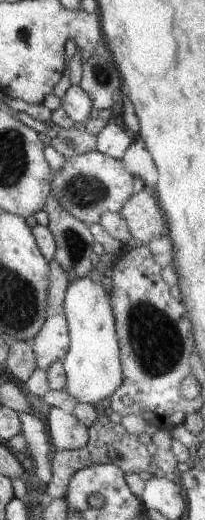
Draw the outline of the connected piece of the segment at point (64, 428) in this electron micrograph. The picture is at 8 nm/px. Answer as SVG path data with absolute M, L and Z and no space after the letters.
M52 407L48 413L47 433L57 450L78 450L88 445L87 428L72 414L69 407Z

